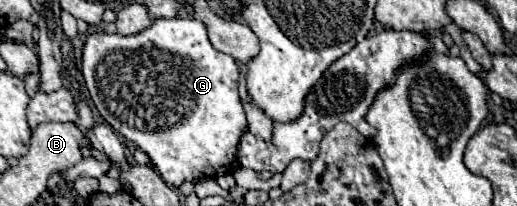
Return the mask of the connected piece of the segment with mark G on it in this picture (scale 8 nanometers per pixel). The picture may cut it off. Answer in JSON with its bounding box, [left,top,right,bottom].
[81,18,247,186]

